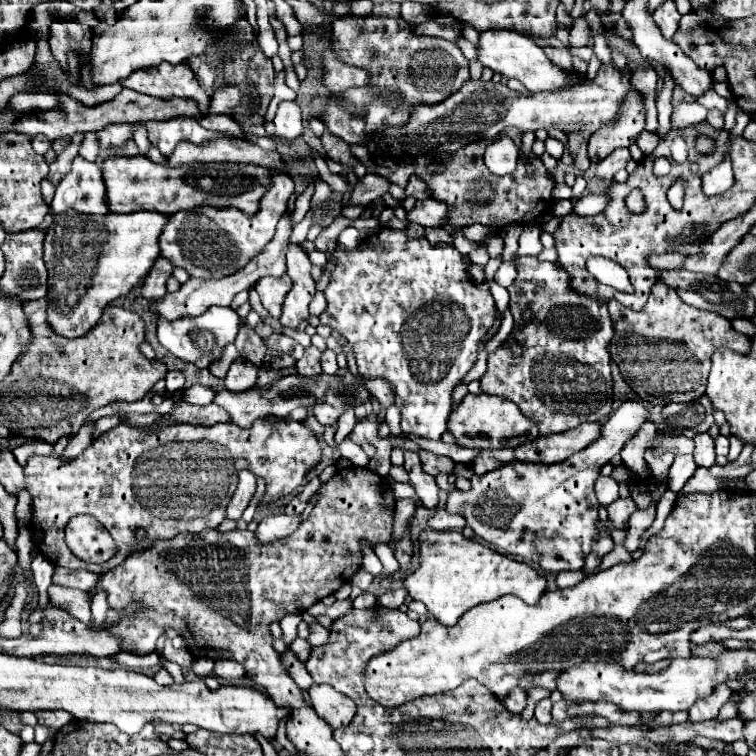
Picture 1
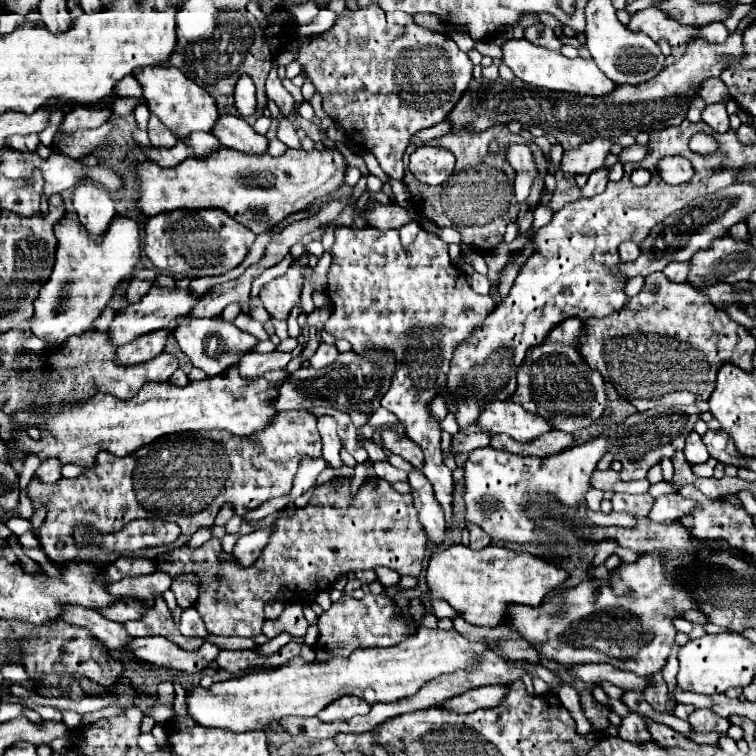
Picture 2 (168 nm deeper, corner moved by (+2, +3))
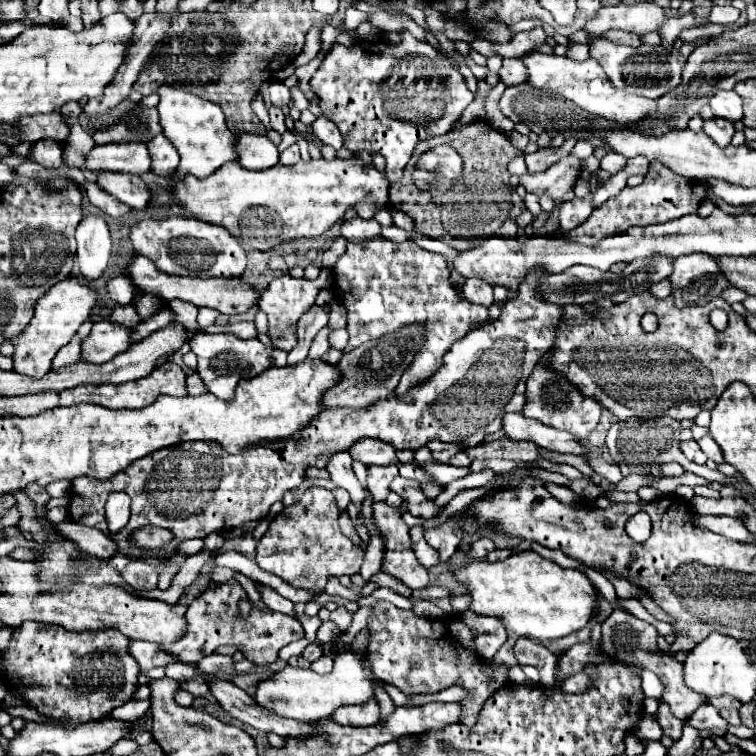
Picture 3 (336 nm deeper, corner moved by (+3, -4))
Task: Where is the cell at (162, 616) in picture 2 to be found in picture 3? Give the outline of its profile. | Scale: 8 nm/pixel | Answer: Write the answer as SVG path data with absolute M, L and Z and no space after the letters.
M230 579L226 583L210 583L210 589L196 597L186 611L186 633L182 639L170 643L170 645L160 645L166 653L174 655L176 659L184 663L198 663L202 657L214 653L220 645L238 645L240 651L246 655L248 661L254 661L258 665L274 663L278 657L278 651L304 637L304 629L296 617L278 613L278 611L260 611L258 607L252 605L252 611L246 619L238 617L238 601L248 599L246 591L236 579Z

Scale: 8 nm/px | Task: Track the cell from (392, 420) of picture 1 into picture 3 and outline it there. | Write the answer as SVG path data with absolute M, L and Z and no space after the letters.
M362 439L356 445L350 447L352 459L364 463L364 465L390 465L398 461L396 449L390 449L386 441L374 441L374 439Z

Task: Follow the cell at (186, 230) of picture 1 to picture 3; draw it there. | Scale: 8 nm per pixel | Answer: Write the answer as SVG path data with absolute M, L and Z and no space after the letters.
M168 217L160 221L144 219L132 227L130 239L140 255L148 257L158 269L174 271L176 275L240 277L246 269L246 251L226 227L192 217Z

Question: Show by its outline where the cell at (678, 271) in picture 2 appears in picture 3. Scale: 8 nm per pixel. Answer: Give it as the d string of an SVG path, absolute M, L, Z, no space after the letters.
M662 279L660 283L652 285L650 289L652 289L652 293L654 293L658 299L664 299L664 297L672 295L672 285L670 285L670 279Z

